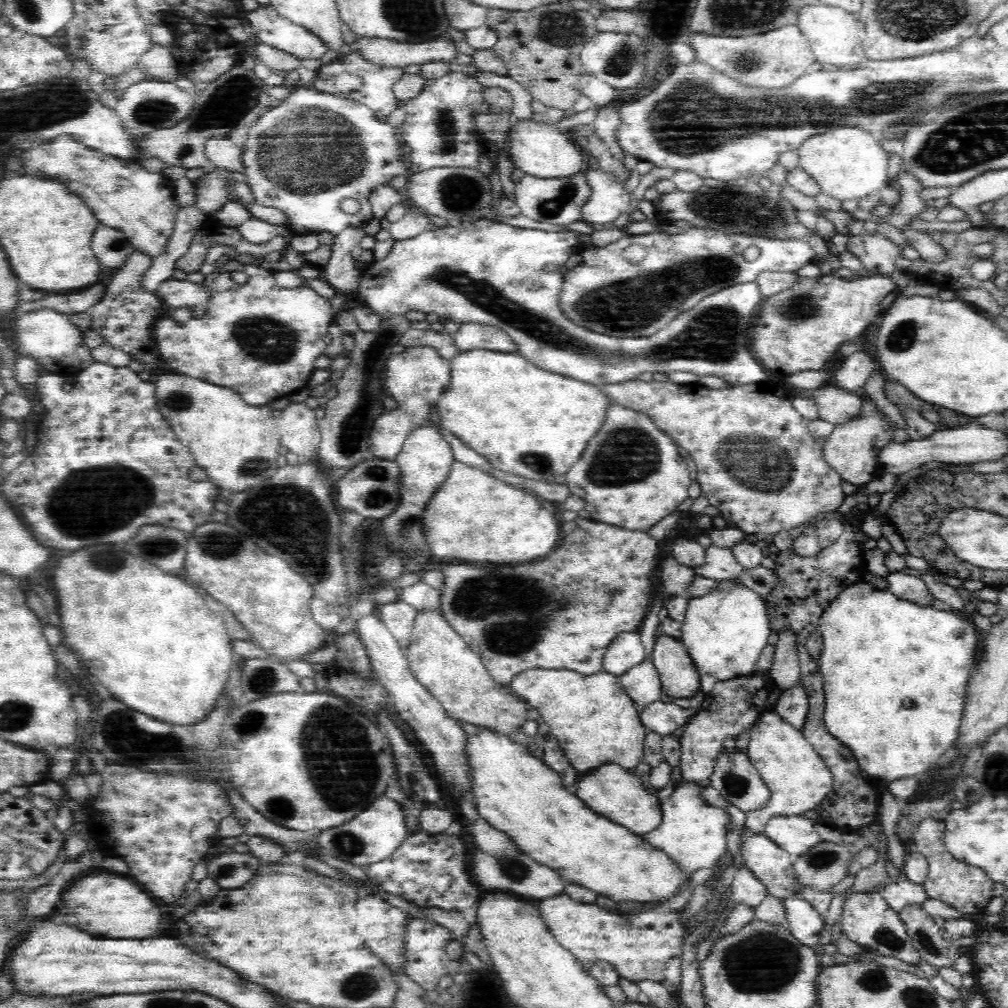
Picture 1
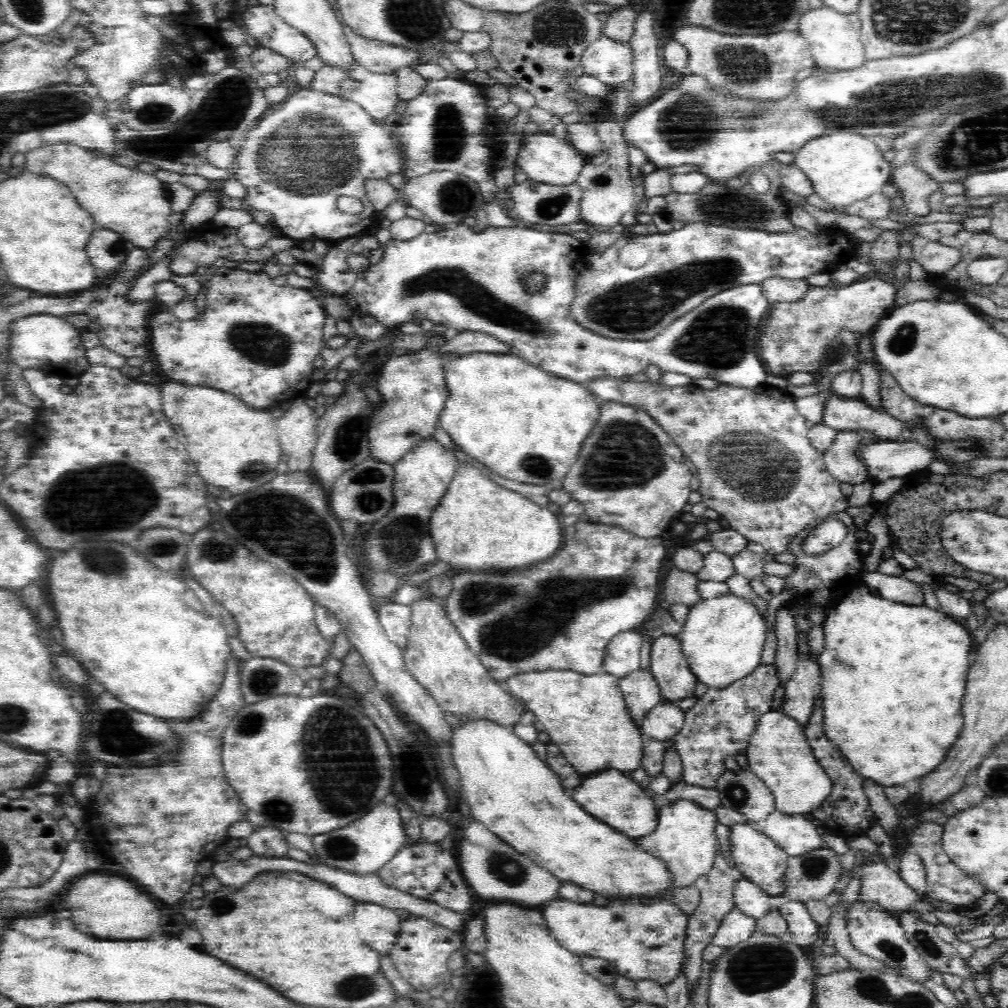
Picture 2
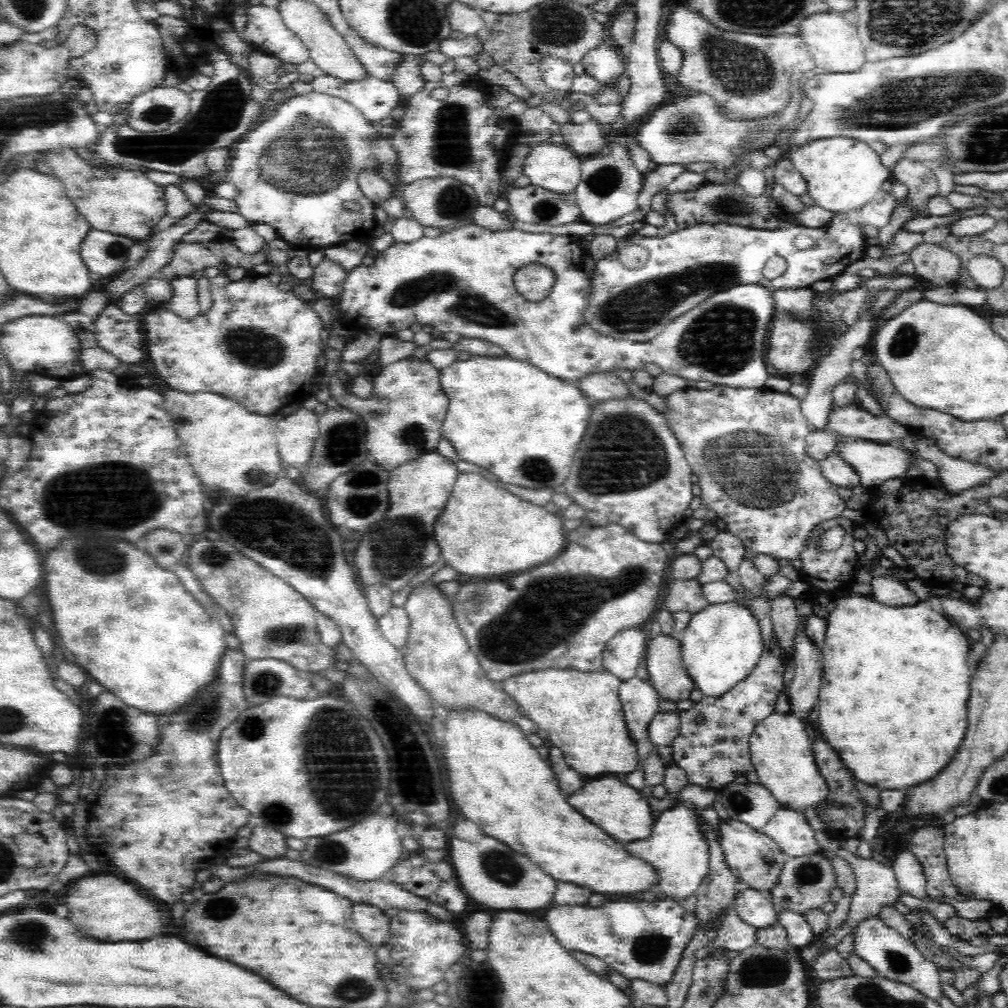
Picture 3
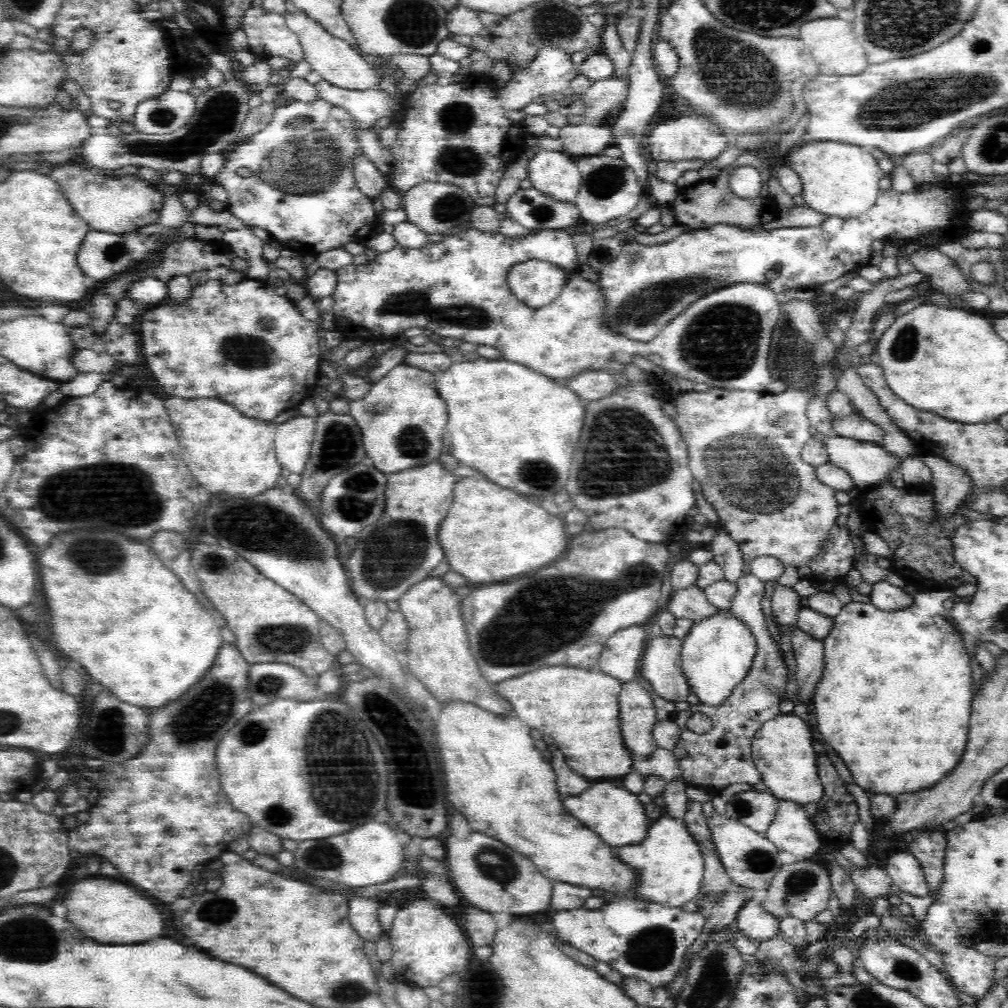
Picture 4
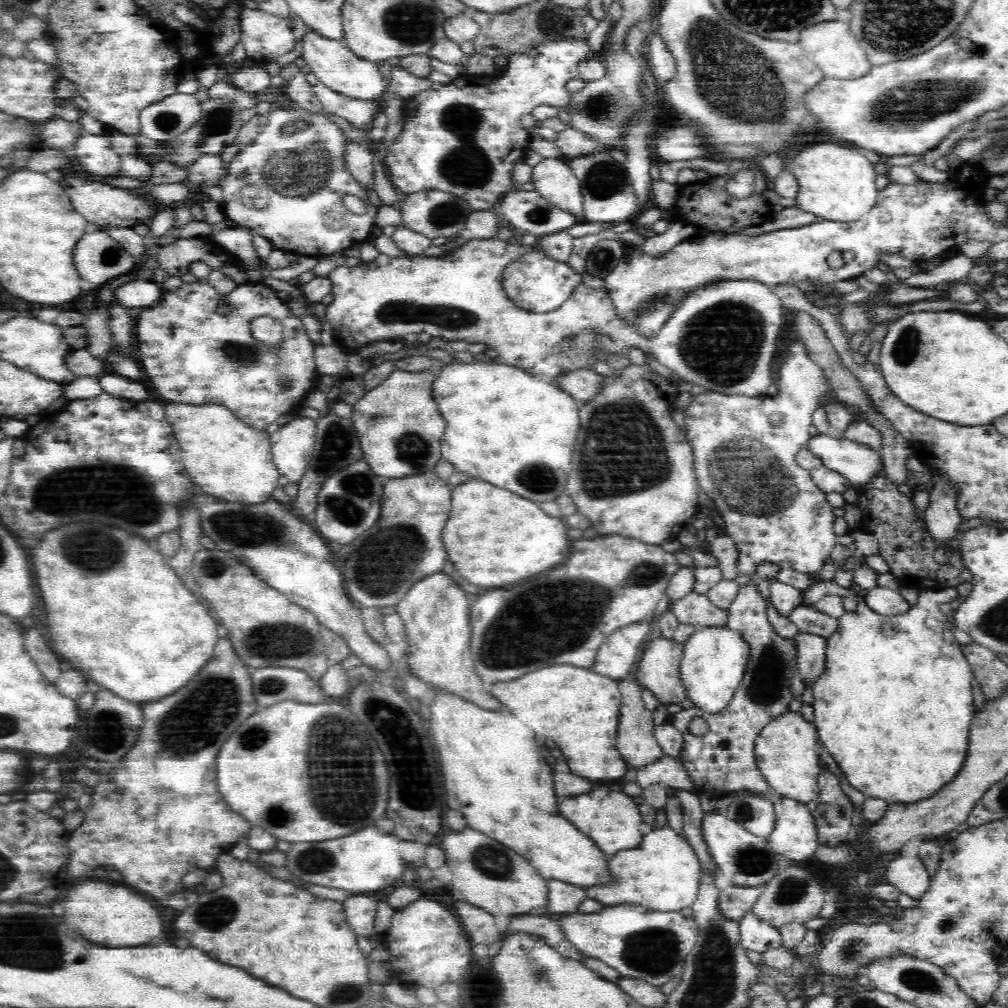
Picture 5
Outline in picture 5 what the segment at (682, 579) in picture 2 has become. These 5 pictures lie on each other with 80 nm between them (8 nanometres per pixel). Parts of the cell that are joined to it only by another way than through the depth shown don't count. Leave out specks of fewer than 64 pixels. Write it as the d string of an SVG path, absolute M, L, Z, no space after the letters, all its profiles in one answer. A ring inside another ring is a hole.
M688 593L674 602L672 612L684 624L710 628L711 625L727 625L728 610L718 608L707 594Z

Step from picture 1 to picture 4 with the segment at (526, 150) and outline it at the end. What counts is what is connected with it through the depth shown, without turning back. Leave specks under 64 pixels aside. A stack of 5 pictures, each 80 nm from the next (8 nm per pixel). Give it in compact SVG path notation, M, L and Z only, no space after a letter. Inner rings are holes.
M535 150L527 172L532 186L540 192L570 204L576 204L580 199L582 177L572 155Z

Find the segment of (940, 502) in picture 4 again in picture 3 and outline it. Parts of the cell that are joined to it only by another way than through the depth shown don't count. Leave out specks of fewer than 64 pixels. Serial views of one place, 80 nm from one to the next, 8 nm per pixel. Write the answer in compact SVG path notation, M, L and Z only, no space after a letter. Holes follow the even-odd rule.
M912 434L920 458L936 465L938 469L936 477L941 481L945 492L964 492L966 488L974 488L976 484L983 484L993 477L995 471L993 468L966 461L955 461L948 458L942 450L937 449L936 443L931 438Z

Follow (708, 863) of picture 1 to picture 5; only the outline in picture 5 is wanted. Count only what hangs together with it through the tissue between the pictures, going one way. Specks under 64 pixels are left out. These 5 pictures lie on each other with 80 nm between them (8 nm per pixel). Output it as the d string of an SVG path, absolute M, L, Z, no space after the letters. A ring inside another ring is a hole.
M668 825L661 829L654 827L638 847L618 852L608 863L613 883L585 887L587 898L598 900L604 907L640 904L660 912L679 911L691 906L701 888L702 865L696 853L686 838Z

